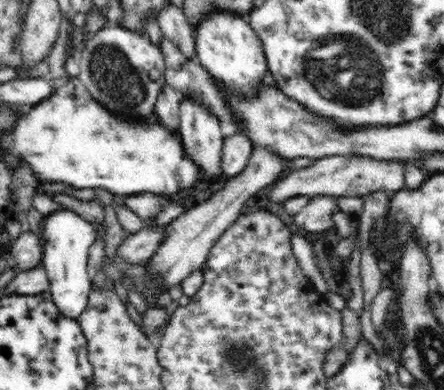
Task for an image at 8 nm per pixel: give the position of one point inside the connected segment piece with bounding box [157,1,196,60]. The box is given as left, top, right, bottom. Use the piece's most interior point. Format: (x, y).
(172, 21)

